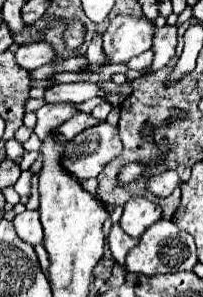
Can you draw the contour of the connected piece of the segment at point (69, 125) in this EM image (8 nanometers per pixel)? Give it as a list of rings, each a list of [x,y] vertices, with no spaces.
[[[80,112],[80,114],[72,116],[70,120],[66,120],[62,126],[58,127],[57,131],[66,138],[66,142],[70,142],[70,140],[72,140],[72,136],[80,134],[82,130],[86,130],[86,128],[90,128],[90,126],[94,126],[94,124],[98,124],[98,122],[96,122],[96,118],[92,118],[90,114]]]

